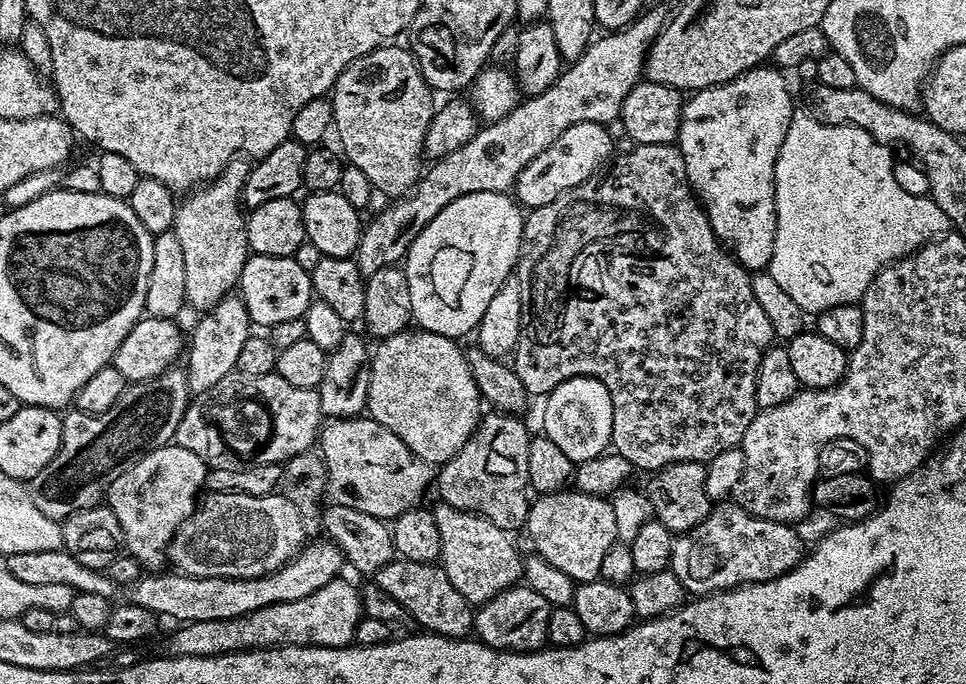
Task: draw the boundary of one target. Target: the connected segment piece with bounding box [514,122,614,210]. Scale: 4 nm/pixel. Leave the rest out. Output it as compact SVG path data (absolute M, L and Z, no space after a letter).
M578 122L578 126L570 126L570 130L562 130L562 134L558 134L558 138L554 138L554 142L550 142L550 146L518 174L514 185L515 199L528 210L546 206L546 202L554 202L554 198L566 194L574 186L582 186L586 178L608 163L613 152L614 141L605 125Z

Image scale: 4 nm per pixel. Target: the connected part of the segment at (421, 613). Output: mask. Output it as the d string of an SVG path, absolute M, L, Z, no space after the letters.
M393 558L374 575L374 582L398 602L412 616L413 621L425 632L436 636L449 636L455 640L467 637L474 628L474 608L446 578L439 563L410 562Z

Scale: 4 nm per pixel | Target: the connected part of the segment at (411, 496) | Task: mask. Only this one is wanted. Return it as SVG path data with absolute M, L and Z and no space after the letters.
M332 418L327 421L321 427L320 435L318 437L318 451L324 458L324 468L328 471L328 491L327 495L331 497L333 501L342 506L353 507L354 510L360 510L365 514L373 515L374 518L378 518L385 522L391 522L396 519L397 516L406 514L406 510L417 507L421 503L420 500L424 496L424 491L430 488L430 485L434 480L434 468L433 465L426 463L422 458L418 458L418 454L414 454L410 450L410 446L406 446L406 442L402 442L402 438L398 438L398 434L394 434L390 430L386 430L386 426L382 426L377 420L371 418Z

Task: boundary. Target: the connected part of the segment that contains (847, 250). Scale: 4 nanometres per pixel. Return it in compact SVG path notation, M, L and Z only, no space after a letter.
M807 114L793 115L790 122L790 130L786 130L786 138L782 142L782 150L778 154L776 163L776 237L774 238L774 254L768 263L767 272L772 275L774 282L798 302L798 306L806 314L819 314L831 307L843 304L859 305L864 299L866 290L875 276L893 260L900 260L904 256L911 256L913 252L924 247L925 244L943 236L949 231L950 221L948 215L934 203L931 195L915 196L907 192L902 185L896 181L896 172L892 169L893 149L887 144L878 142L866 130L854 126L830 126L818 122Z

